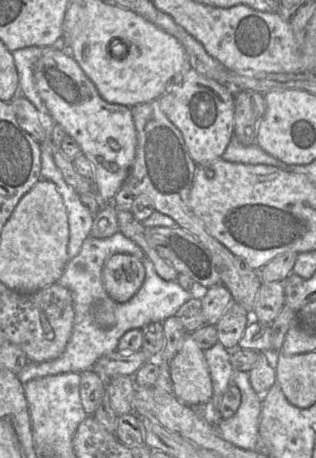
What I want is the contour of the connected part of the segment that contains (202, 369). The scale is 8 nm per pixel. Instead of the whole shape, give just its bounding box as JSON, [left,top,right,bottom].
[169,334,213,406]

